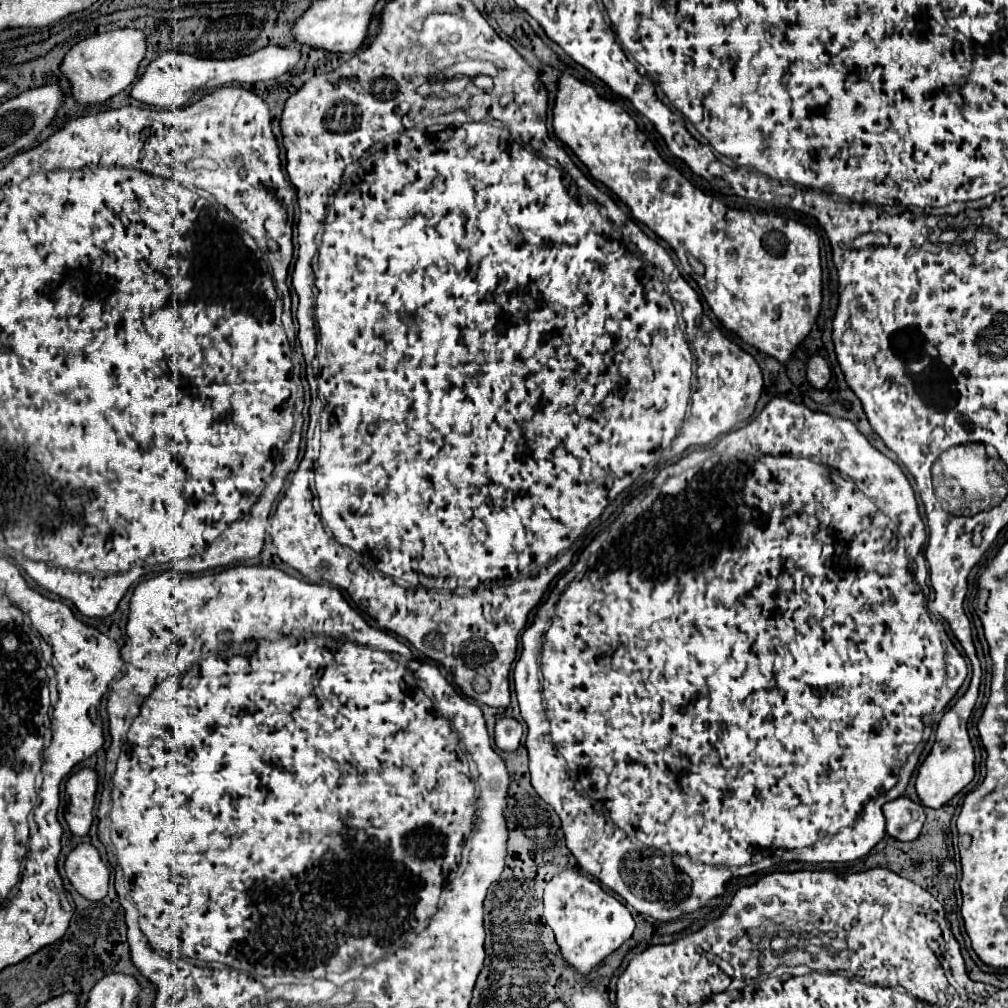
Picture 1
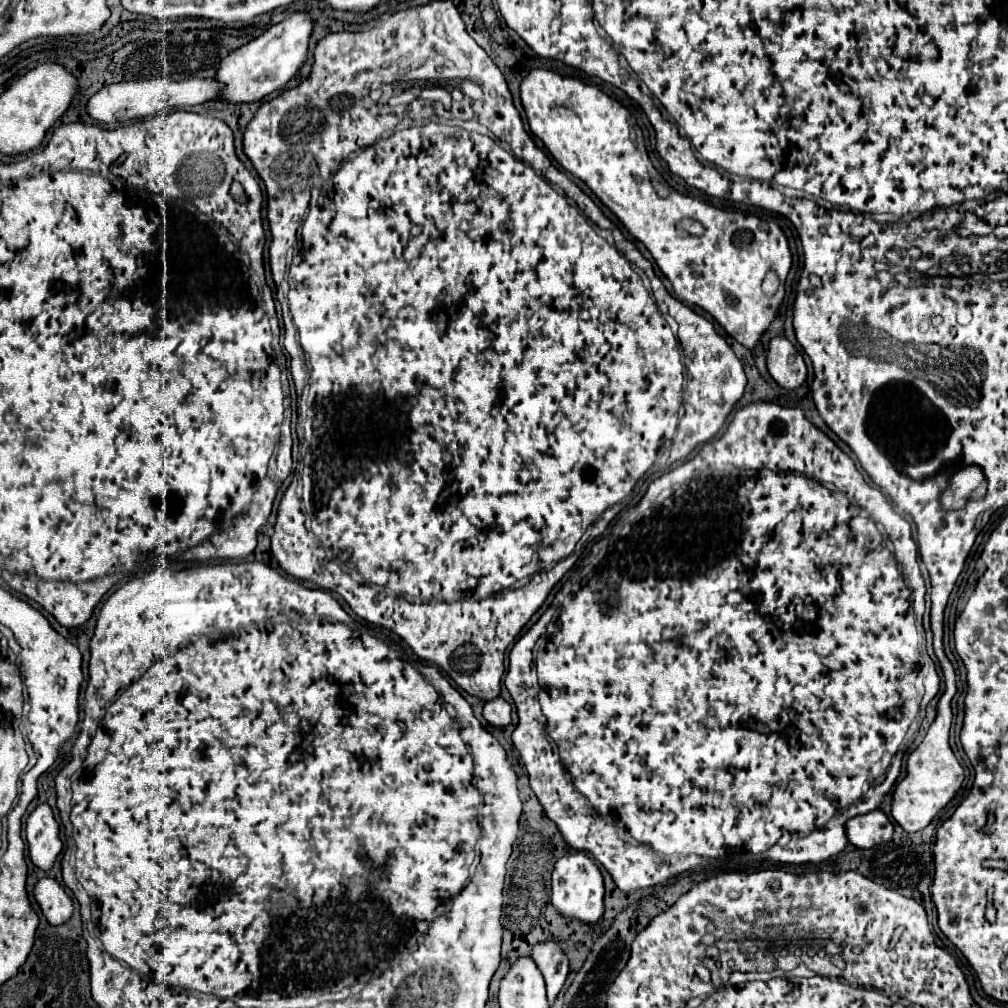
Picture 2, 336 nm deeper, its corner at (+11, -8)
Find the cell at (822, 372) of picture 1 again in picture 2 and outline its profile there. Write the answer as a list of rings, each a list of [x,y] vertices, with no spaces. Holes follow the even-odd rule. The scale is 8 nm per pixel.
[[[776,336],[770,340],[766,366],[770,376],[786,390],[794,390],[806,380],[804,358],[784,336]]]

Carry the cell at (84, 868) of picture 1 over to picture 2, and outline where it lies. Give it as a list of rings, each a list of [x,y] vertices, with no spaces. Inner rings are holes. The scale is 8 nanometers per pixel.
[[[40,878],[34,886],[34,898],[48,924],[64,924],[72,916],[72,900],[54,878]]]

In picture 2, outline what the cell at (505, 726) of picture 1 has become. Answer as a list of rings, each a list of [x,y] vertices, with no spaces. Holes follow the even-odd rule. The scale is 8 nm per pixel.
[[[500,696],[488,700],[484,704],[484,718],[496,728],[504,728],[506,724],[510,724],[510,704]]]

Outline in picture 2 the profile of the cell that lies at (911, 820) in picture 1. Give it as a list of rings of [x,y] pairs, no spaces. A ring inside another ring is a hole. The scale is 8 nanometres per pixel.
[[[872,810],[864,816],[856,816],[846,824],[848,842],[856,848],[872,848],[892,838],[892,822],[882,810]]]

